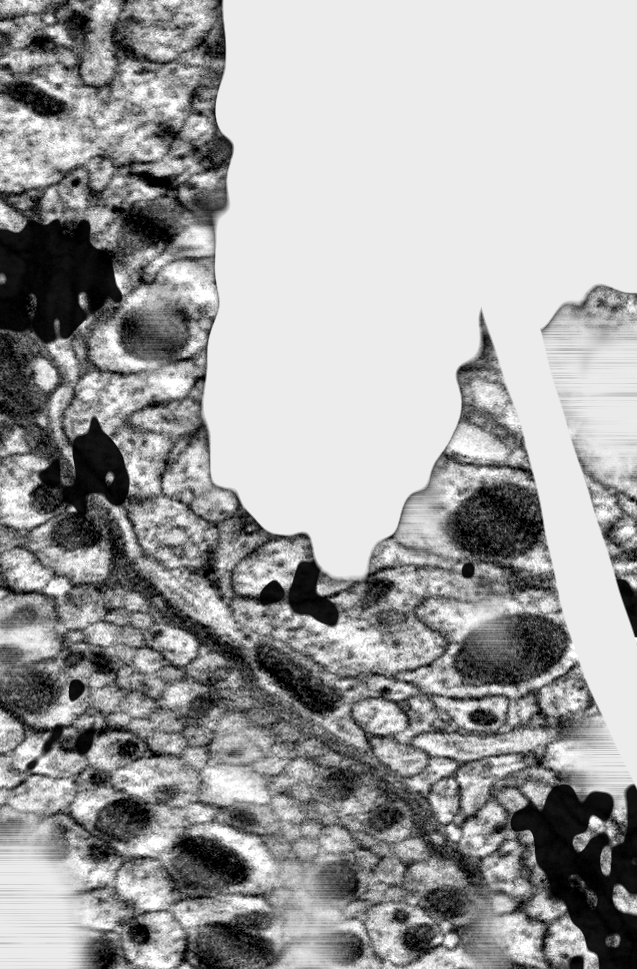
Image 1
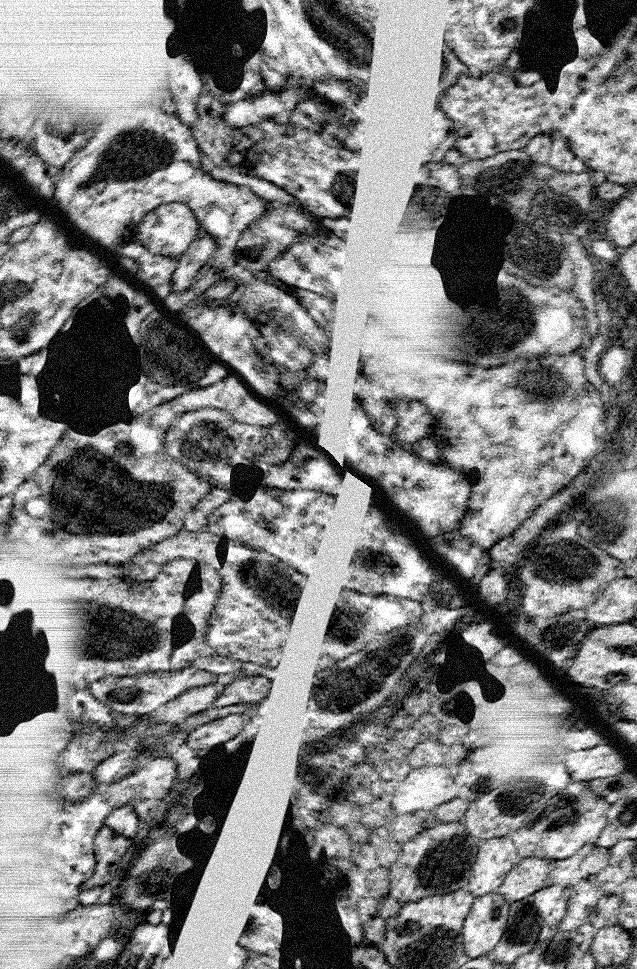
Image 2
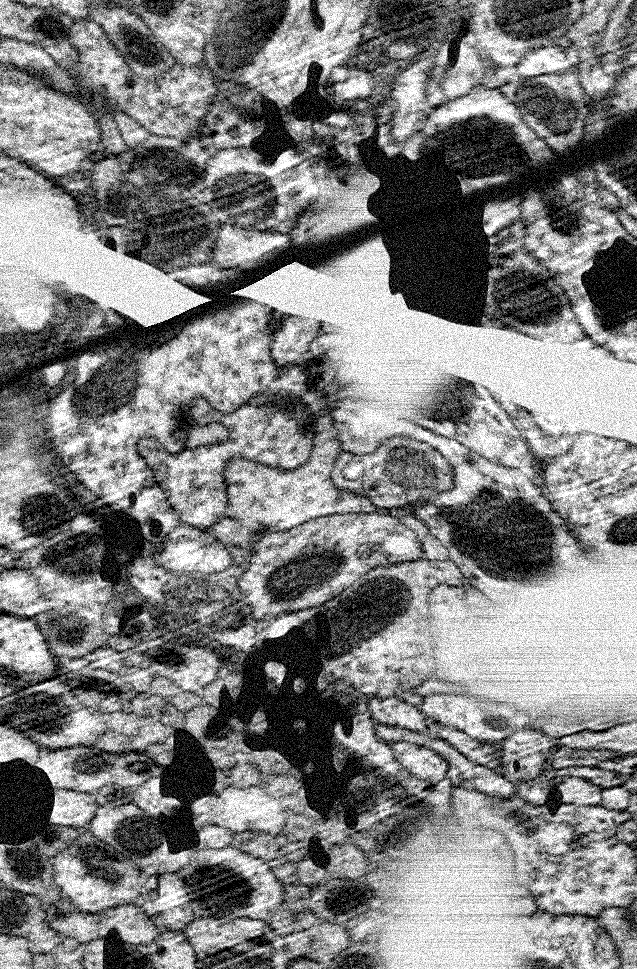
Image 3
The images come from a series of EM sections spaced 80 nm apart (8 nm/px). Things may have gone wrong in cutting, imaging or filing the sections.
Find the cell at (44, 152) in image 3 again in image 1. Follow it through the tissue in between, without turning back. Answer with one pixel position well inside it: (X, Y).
(19, 125)

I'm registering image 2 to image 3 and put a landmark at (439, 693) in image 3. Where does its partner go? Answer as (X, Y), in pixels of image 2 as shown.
(201, 667)

